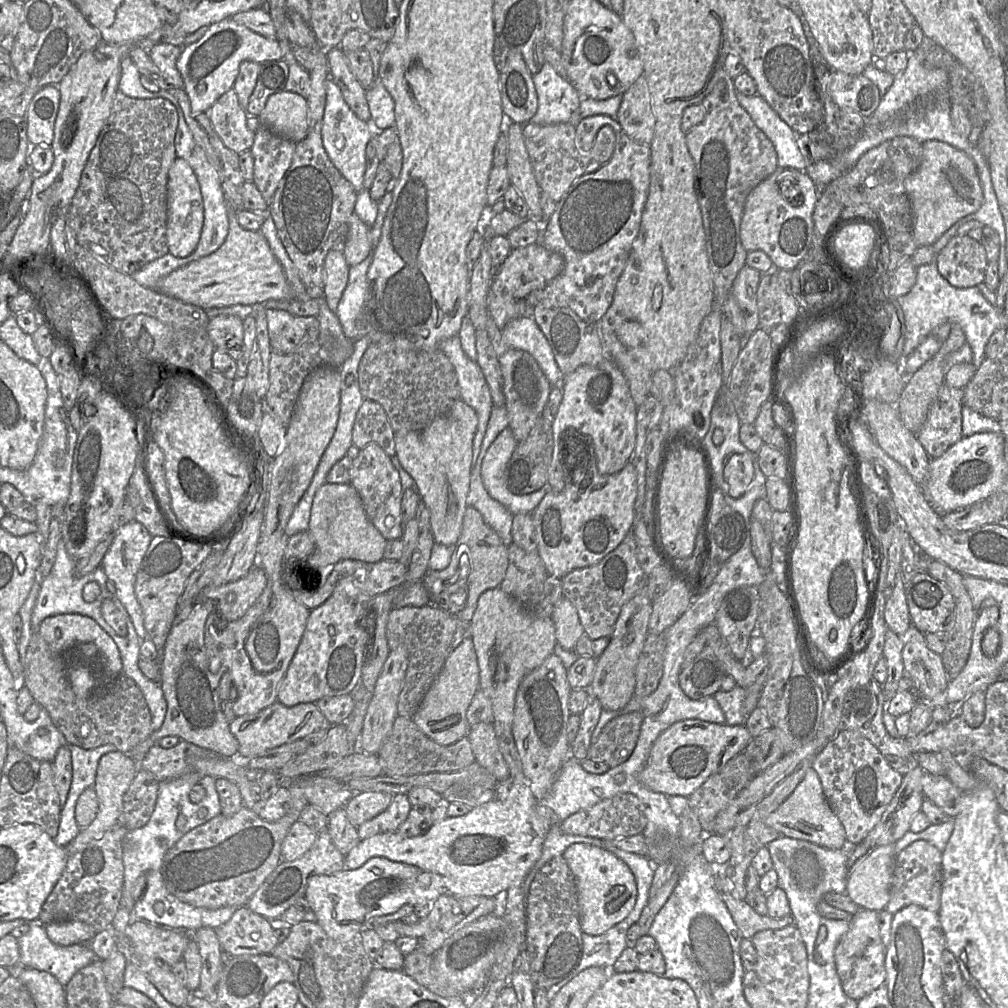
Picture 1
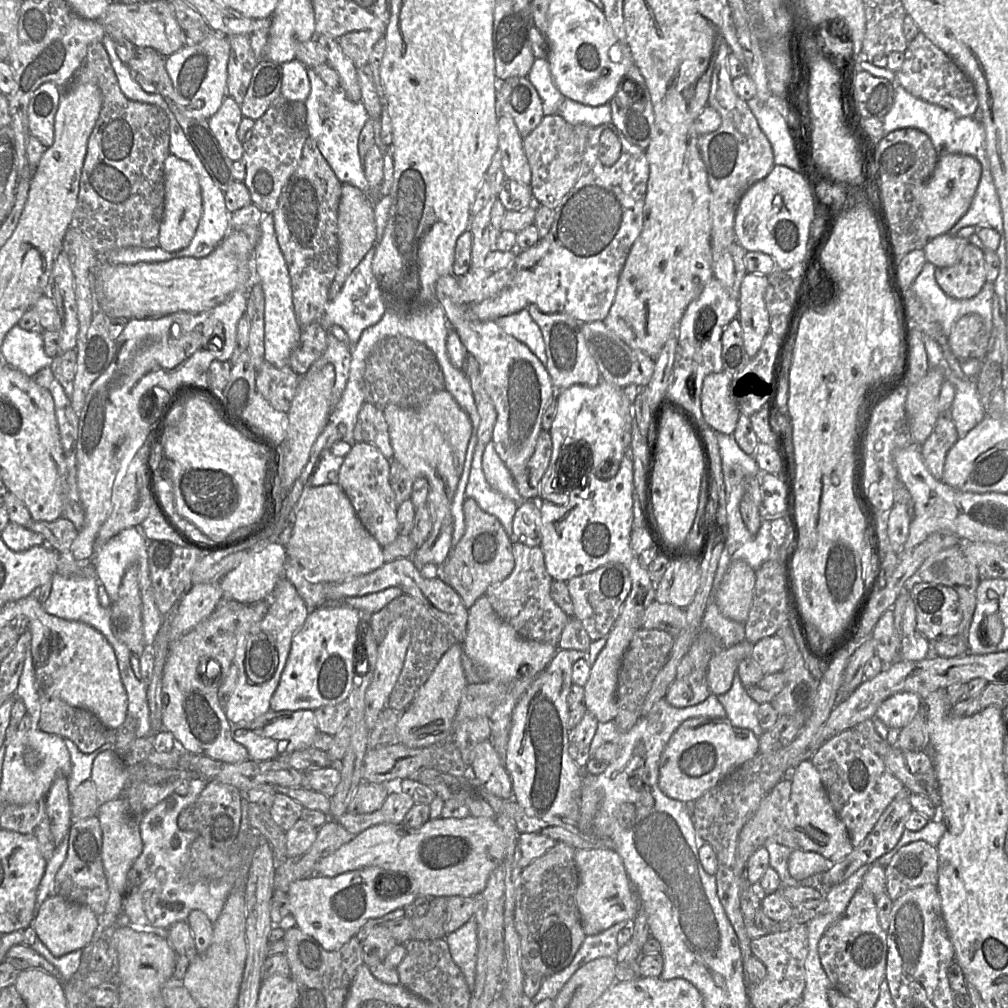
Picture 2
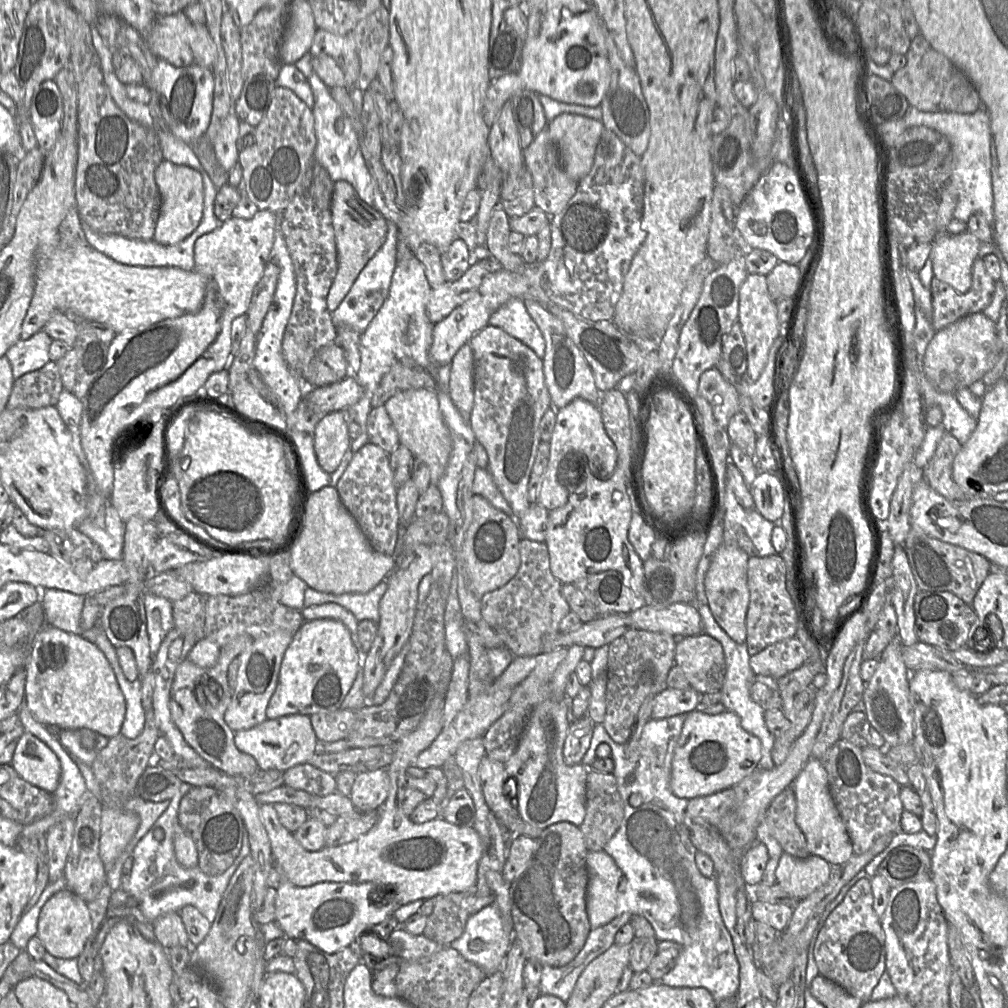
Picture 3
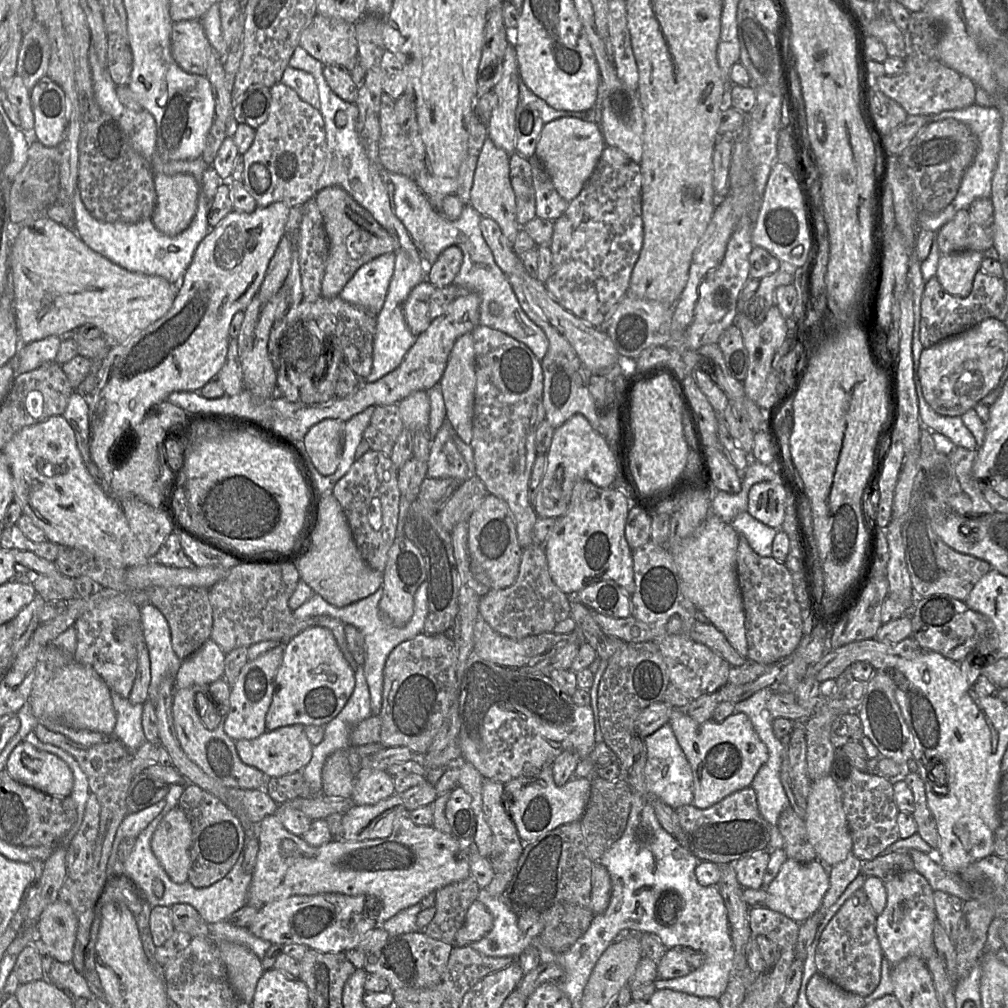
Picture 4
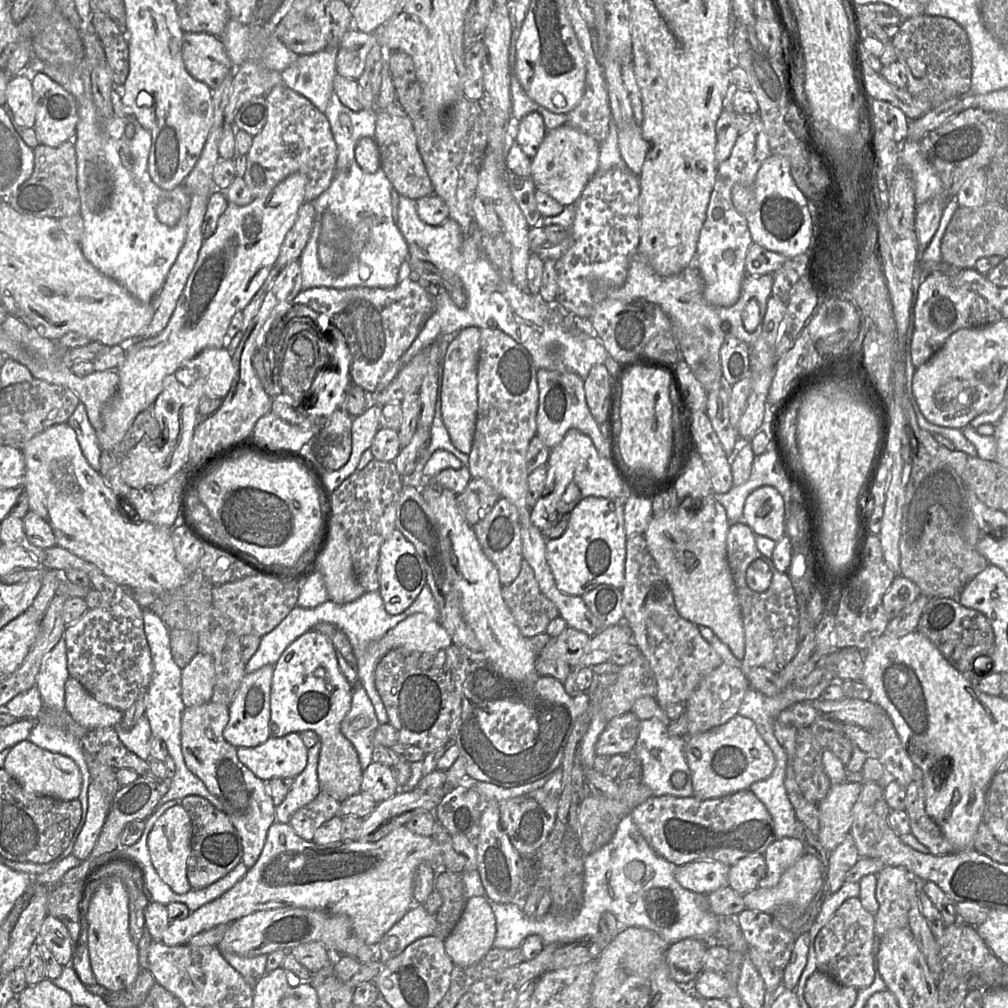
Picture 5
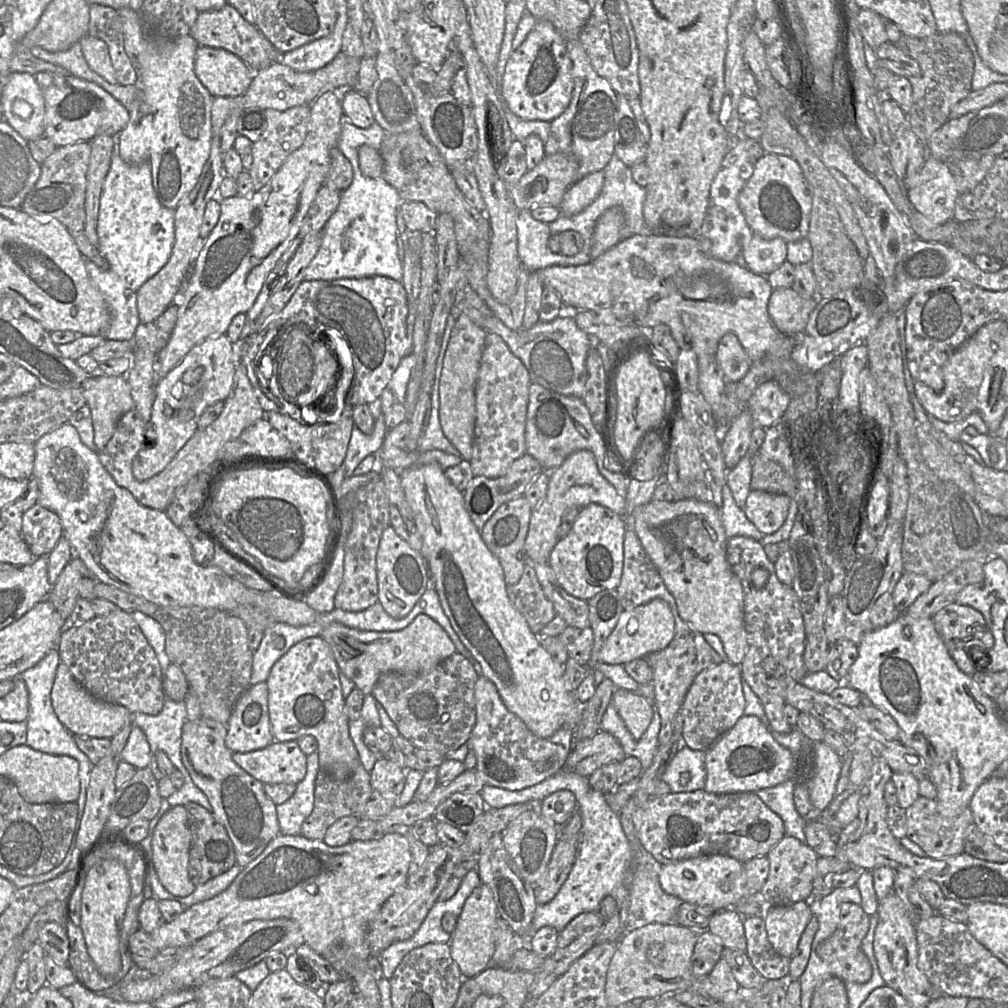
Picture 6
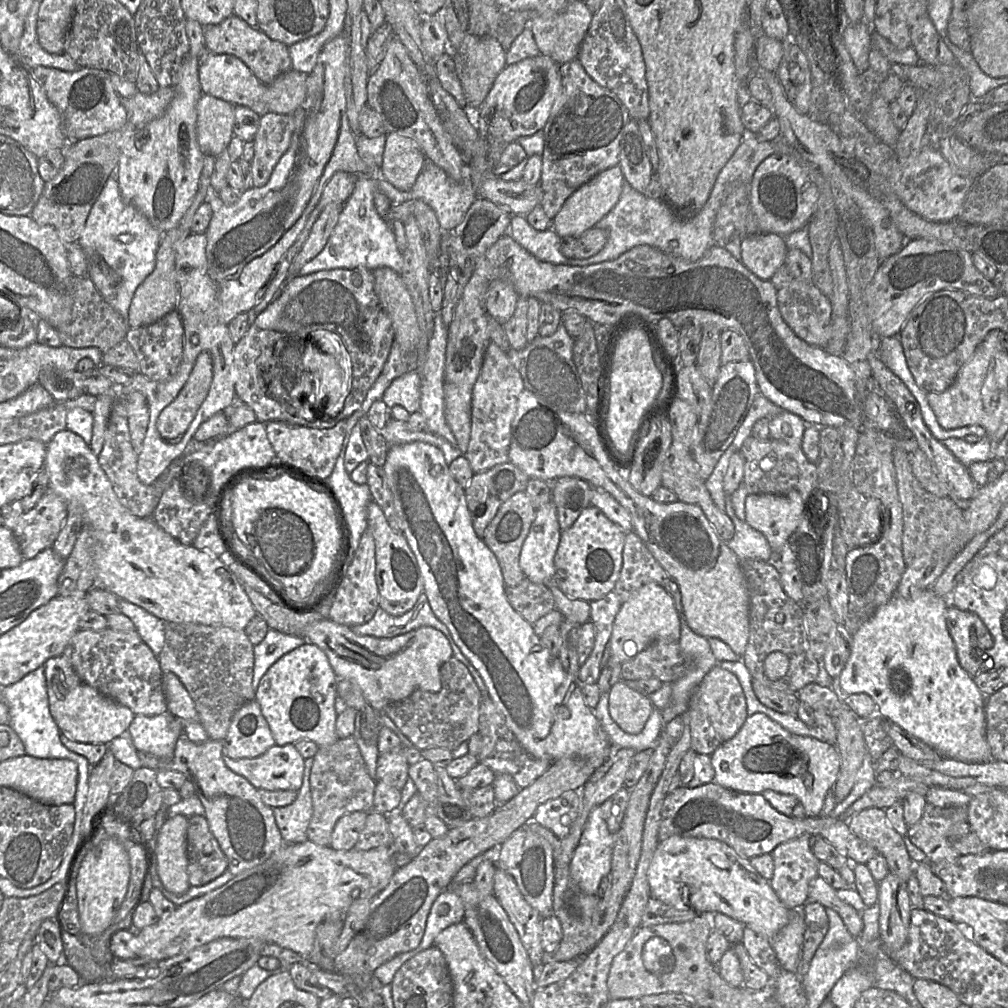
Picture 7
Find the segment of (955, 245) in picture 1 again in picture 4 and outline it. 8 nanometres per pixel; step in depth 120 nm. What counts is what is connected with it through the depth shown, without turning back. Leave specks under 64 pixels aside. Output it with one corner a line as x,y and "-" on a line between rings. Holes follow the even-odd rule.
981,269
974,277
971,293
964,298
947,293
936,276
925,283
921,302
920,341
923,348
960,334
988,318
998,317
1006,299
1006,285
1002,278
991,276

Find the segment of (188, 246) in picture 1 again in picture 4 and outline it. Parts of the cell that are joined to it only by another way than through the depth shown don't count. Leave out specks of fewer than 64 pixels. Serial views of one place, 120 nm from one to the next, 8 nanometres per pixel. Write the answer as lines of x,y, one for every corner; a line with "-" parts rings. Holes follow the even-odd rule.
154,173
154,185
153,224
163,234
176,236
189,227
197,212
197,181
189,174

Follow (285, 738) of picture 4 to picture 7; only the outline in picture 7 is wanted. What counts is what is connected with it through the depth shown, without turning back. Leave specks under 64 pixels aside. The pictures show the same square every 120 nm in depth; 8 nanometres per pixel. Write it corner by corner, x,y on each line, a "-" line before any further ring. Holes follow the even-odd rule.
294,744
273,745
255,758
233,759
223,755
225,765
263,790
298,791
303,782
304,758

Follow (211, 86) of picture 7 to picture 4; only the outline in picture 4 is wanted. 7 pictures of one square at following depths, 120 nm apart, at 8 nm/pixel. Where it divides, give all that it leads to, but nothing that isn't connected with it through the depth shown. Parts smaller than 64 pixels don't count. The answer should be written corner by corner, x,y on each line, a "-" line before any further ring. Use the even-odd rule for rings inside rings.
200,20
173,22
171,53
182,70
190,74
205,76
209,58
214,52

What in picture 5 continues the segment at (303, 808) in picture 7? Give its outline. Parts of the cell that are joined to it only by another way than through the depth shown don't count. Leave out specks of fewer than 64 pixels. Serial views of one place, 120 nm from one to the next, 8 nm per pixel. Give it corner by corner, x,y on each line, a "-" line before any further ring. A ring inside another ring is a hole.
320,740
308,749
306,767
294,778
293,785
285,799
278,806
275,806
276,821
289,824
293,814
310,803
321,791
317,775
320,749

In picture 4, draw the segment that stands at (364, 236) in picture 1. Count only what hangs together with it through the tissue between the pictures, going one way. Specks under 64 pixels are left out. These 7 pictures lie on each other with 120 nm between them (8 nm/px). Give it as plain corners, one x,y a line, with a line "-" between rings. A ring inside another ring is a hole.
330,186
315,196
329,242
329,254
322,280
322,297
338,297
356,271
371,260
396,251
396,242
372,214
341,186

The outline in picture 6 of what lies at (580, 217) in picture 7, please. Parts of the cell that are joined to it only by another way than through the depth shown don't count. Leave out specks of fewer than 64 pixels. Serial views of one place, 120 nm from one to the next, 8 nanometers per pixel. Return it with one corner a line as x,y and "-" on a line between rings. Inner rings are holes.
604,171
589,174
571,185
559,205
561,215
570,217
580,213
600,194
604,184

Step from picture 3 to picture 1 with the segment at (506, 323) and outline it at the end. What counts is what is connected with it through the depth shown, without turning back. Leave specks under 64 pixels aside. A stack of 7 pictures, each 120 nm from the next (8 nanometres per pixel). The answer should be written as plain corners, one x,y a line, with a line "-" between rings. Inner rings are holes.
530,315
508,322
502,329
502,340
510,348
529,353
550,384
561,386
564,375
555,361
545,335

